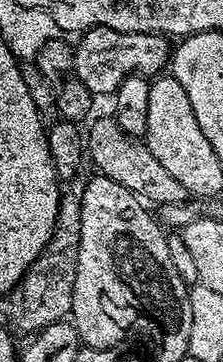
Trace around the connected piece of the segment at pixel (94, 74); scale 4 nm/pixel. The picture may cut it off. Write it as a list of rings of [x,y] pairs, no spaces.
[[[88,28],[80,33],[81,41],[73,49],[75,58],[75,74],[79,74],[79,82],[87,86],[94,97],[112,97],[128,76],[138,74],[153,78],[162,71],[161,68],[170,63],[171,44],[159,32],[124,32],[110,28]]]

